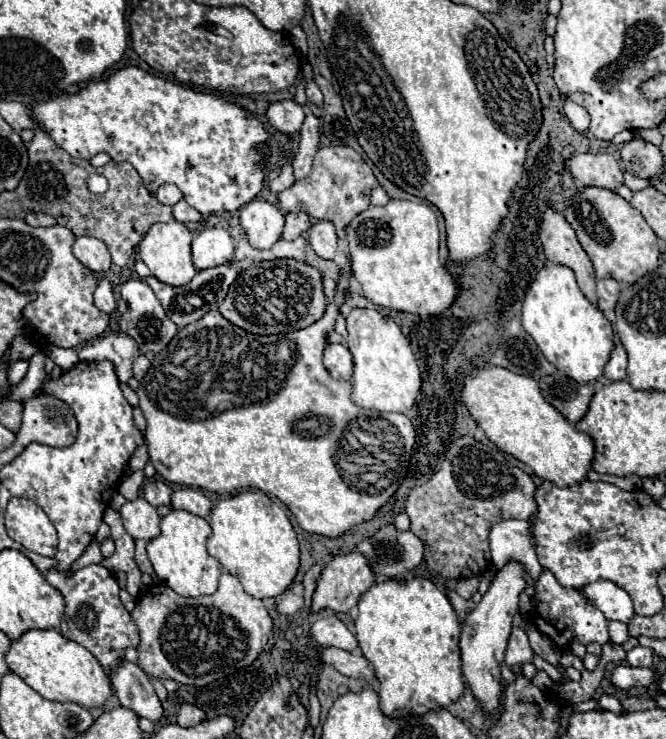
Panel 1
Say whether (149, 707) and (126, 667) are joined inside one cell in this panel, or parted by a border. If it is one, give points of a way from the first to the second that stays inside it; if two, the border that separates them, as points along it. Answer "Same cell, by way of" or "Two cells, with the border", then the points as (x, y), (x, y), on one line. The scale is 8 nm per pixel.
Same cell, by way of (131, 680)

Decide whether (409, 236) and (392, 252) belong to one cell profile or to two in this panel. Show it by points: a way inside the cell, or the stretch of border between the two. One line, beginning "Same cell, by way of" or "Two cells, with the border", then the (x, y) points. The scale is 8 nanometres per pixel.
Same cell, by way of (407, 250)

